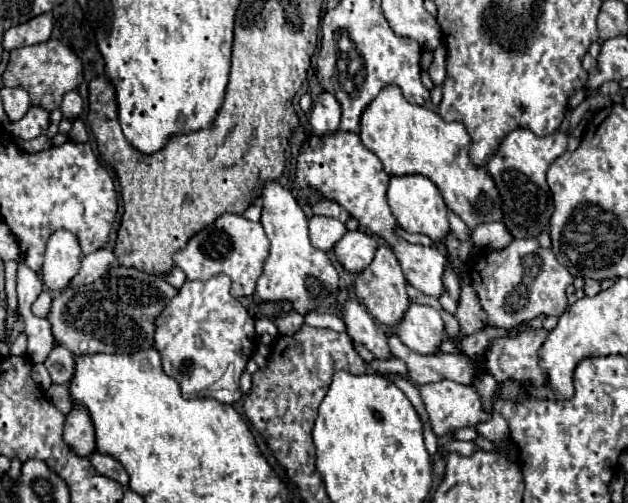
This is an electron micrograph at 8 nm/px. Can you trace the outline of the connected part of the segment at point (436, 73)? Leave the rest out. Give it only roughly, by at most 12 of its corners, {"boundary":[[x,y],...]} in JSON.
{"boundary":[[446,45],[434,51],[430,77],[442,85],[446,77]]}

